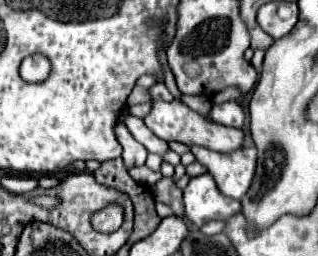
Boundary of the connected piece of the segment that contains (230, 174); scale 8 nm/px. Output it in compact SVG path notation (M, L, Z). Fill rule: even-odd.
M191 144L189 148L195 154L195 158L203 166L207 166L209 174L213 174L217 188L223 196L241 200L243 194L247 194L257 166L255 146L241 148L239 152L231 152L231 154L219 154L197 144Z

